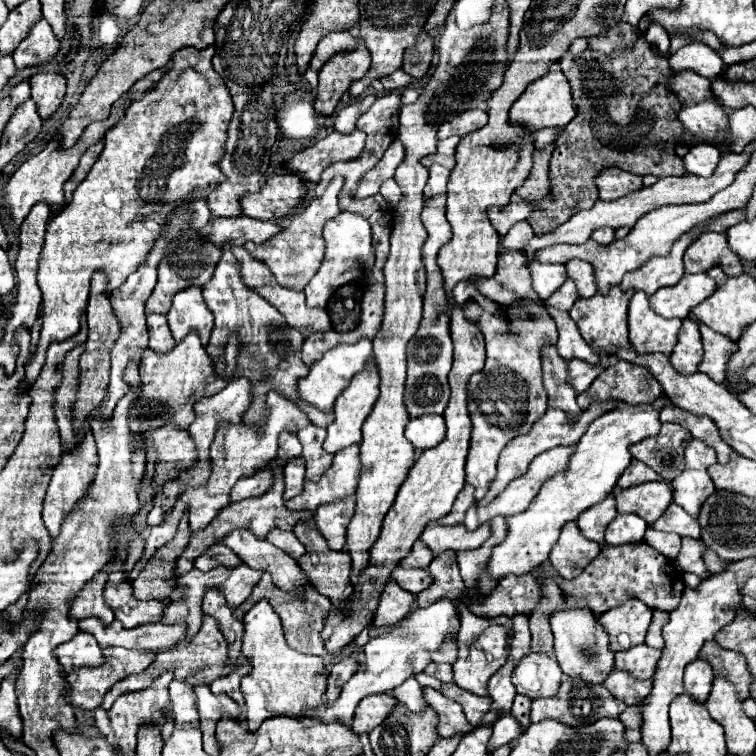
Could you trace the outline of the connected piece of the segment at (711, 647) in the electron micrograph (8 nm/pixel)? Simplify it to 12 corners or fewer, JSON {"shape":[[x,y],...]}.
{"shape":[[712,640],[700,650],[714,676],[728,676],[746,700],[752,676],[744,656]]}

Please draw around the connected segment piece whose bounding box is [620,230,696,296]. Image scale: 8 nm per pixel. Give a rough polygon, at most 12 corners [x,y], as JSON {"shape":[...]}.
{"shape":[[690,230],[672,246],[670,256],[656,256],[624,274],[624,292],[678,284],[684,276],[682,256],[694,242]]}

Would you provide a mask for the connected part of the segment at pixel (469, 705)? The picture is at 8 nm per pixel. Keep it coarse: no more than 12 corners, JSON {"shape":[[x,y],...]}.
{"shape":[[416,674],[422,686],[434,688],[456,700],[472,726],[484,724],[490,710],[490,698],[444,684],[436,678]]}

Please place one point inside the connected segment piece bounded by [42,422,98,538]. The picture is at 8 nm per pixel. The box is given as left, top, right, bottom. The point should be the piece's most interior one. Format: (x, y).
(71, 479)

